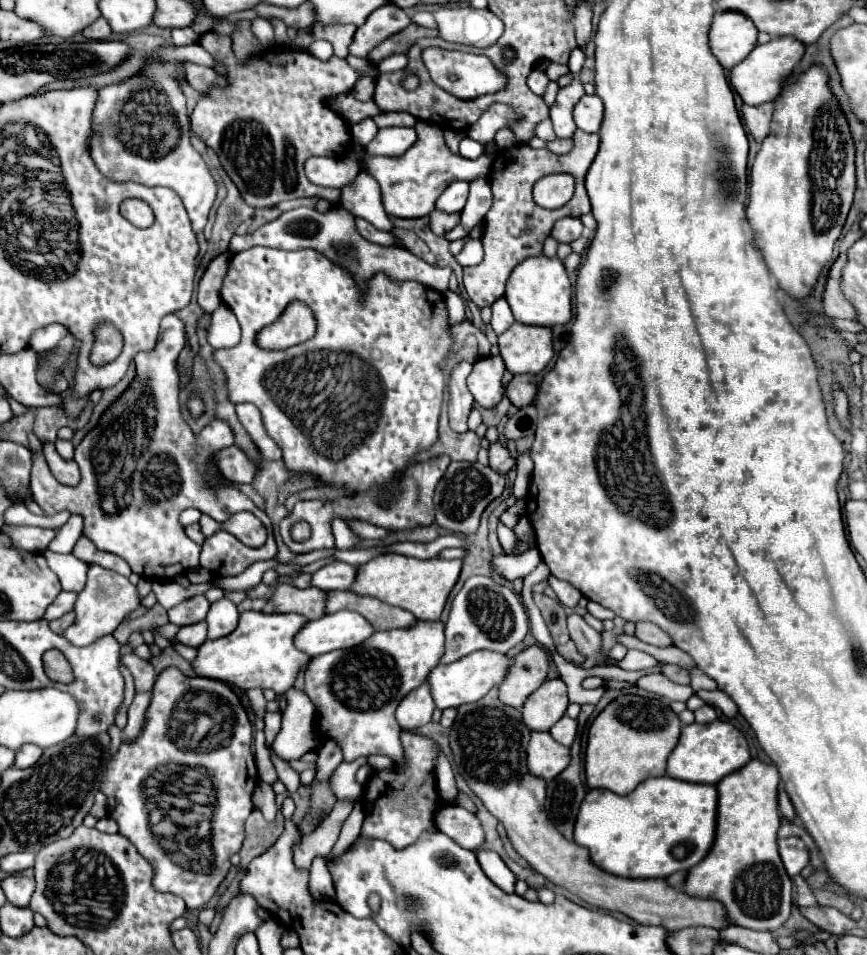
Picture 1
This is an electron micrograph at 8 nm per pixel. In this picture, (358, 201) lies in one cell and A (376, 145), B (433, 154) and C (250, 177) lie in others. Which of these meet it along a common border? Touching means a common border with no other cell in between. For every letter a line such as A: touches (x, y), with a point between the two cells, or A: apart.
A: apart
B: touches (379, 190)
C: touches (339, 196)

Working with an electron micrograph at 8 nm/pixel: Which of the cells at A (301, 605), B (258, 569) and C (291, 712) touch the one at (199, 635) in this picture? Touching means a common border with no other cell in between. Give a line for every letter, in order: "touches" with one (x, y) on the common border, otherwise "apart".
A: apart
B: apart
C: apart

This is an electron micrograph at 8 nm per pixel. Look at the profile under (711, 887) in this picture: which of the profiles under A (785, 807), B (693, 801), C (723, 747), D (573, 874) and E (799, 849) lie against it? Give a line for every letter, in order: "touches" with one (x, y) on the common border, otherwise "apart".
A: touches (777, 802)
B: touches (714, 830)
C: touches (733, 772)
D: touches (711, 899)
E: touches (781, 860)

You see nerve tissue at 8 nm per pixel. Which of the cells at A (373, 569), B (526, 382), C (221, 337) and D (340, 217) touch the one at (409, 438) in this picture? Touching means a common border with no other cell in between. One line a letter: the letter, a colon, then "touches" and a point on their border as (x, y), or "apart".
A: apart
B: apart
C: touches (239, 326)
D: touches (328, 258)

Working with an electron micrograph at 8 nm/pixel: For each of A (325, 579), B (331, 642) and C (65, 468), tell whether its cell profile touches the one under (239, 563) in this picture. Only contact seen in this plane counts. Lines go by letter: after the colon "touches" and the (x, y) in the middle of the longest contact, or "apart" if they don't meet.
A: apart
B: apart
C: touches (54, 475)

